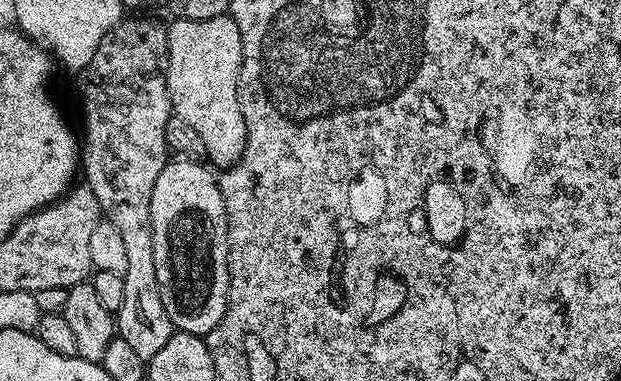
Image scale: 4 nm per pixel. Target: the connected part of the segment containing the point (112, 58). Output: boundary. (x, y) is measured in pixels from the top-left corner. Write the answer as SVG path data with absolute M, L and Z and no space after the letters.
M131 19L124 20L109 31L97 45L97 53L93 53L93 61L85 65L83 70L78 72L75 87L79 90L79 107L83 110L83 135L81 131L81 175L84 175L86 186L90 187L93 197L97 197L102 218L112 223L121 232L121 238L125 244L127 268L123 274L125 281L125 298L121 301L121 309L117 312L117 335L124 339L130 347L144 361L152 359L153 356L169 341L173 330L169 313L165 313L165 305L161 305L161 289L157 285L157 265L153 265L153 225L151 224L151 202L153 201L153 185L157 185L157 177L161 177L161 169L169 162L167 155L167 122L172 122L173 112L171 110L171 98L167 88L167 66L169 65L169 41L168 26L165 23L153 19Z

